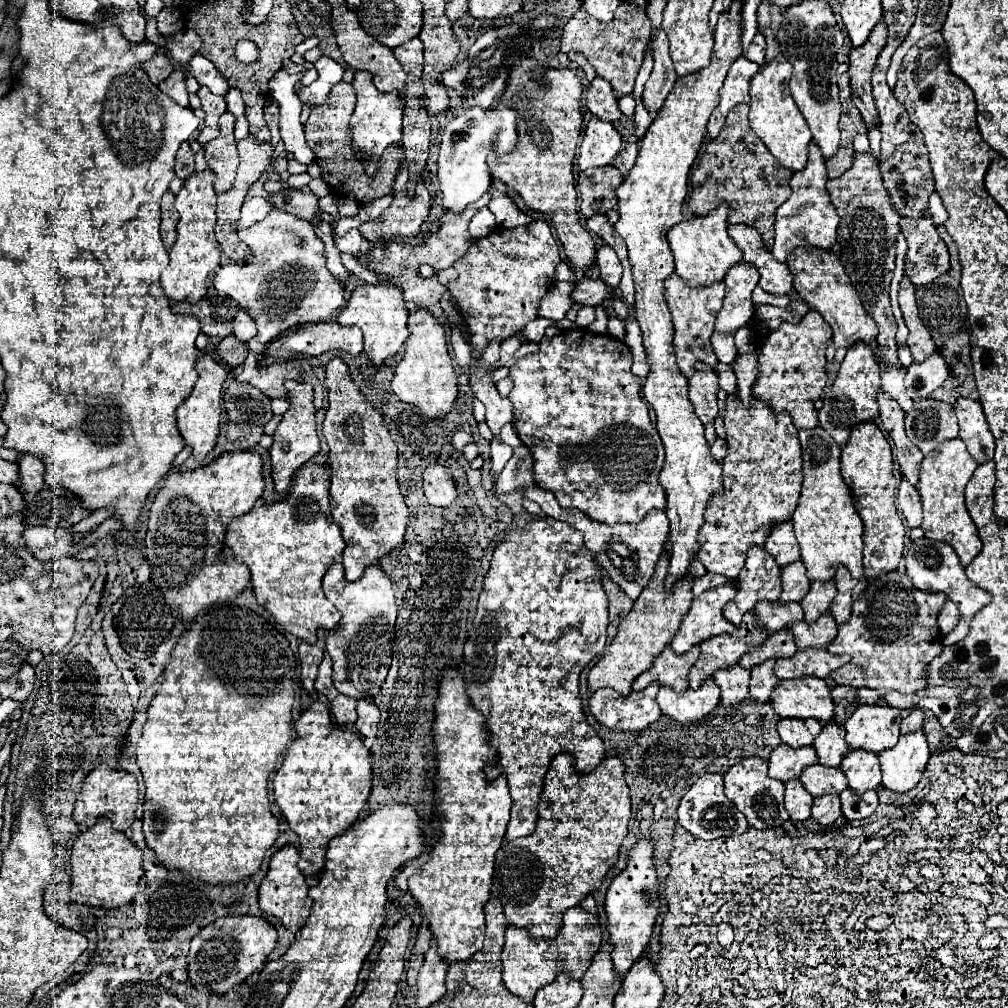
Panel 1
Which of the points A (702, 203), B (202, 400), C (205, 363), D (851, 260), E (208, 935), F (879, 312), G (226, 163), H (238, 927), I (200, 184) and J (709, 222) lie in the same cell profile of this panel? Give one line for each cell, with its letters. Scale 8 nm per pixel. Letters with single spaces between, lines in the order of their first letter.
A
B C
D F
E H
G
I
J

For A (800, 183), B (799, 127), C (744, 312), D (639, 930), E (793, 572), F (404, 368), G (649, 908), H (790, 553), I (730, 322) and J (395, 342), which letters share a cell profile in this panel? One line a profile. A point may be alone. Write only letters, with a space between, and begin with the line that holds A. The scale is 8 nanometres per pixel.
A
B
C I
D G
E
F
H
J

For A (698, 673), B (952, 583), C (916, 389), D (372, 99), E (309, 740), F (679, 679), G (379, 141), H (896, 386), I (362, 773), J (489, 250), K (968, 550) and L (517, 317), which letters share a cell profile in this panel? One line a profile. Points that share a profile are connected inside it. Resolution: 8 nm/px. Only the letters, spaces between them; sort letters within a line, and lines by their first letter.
A
B
C
D G
E I
F
H
J L
K

